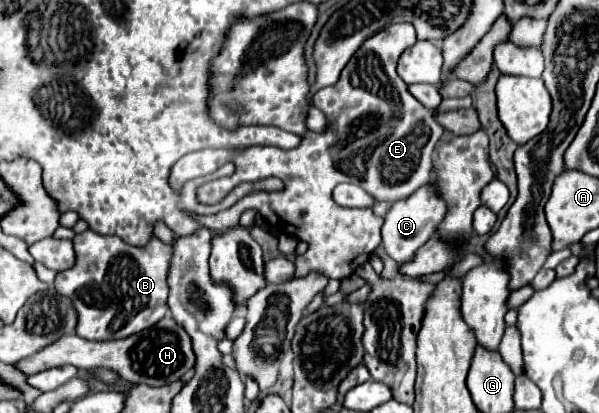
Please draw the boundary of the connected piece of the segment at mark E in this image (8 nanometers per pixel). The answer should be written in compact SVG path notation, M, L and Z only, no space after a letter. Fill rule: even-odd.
M395 23L369 37L343 67L339 81L331 89L317 91L317 105L325 113L327 125L323 131L305 131L299 147L283 151L271 145L253 145L243 149L201 149L187 153L171 169L171 189L181 191L189 179L213 173L227 161L235 163L237 171L231 177L203 185L197 193L199 201L215 203L241 183L279 177L285 185L283 189L251 191L233 207L215 215L203 215L197 223L211 231L223 231L225 227L233 227L245 209L253 207L275 231L307 241L309 249L295 257L295 279L303 279L313 271L337 281L353 275L381 245L383 221L373 217L369 207L357 209L337 205L331 197L335 185L355 183L377 201L401 201L431 179L431 155L445 133L433 113L409 95L407 85L395 71L399 55L415 41L417 37L411 23Z

